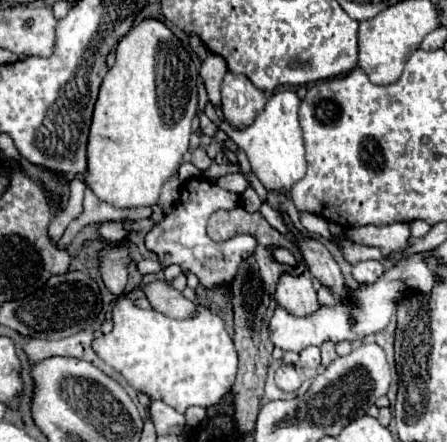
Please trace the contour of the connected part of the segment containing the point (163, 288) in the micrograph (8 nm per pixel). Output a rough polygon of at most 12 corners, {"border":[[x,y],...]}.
{"border":[[150,282],[144,294],[154,310],[190,318],[196,304],[168,282]]}

